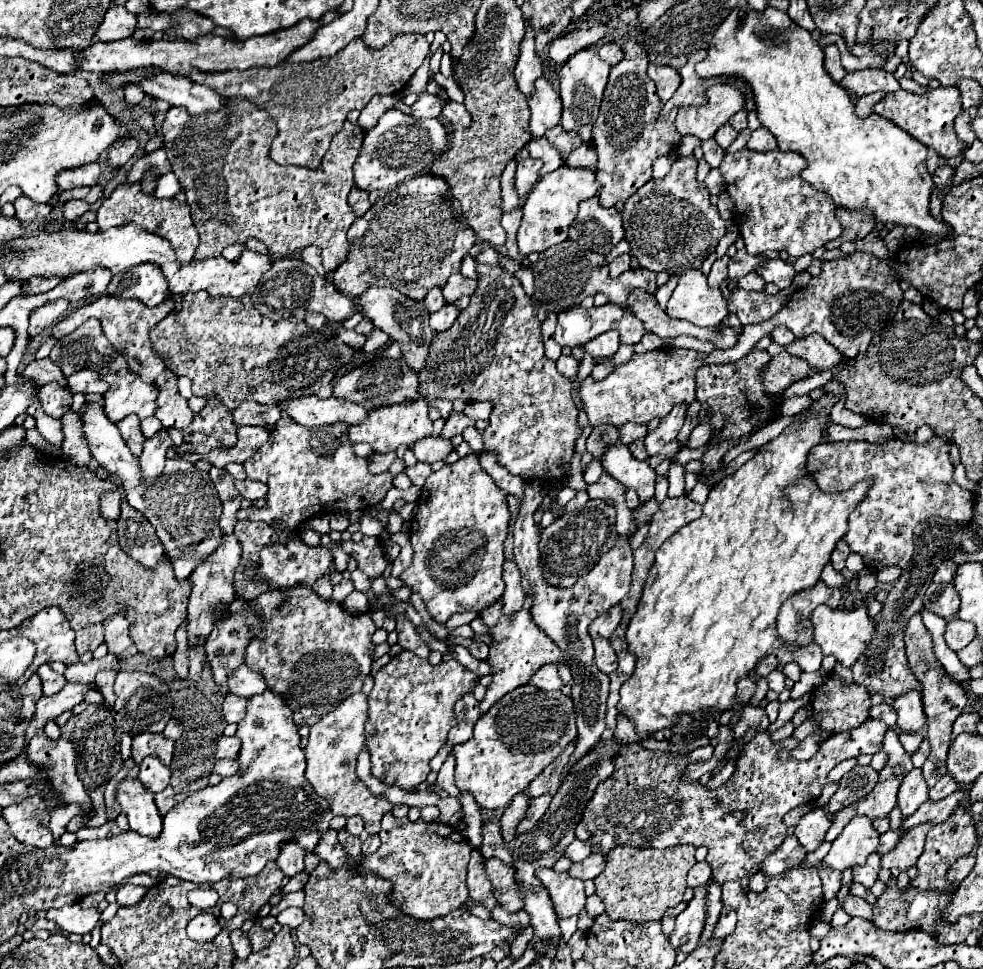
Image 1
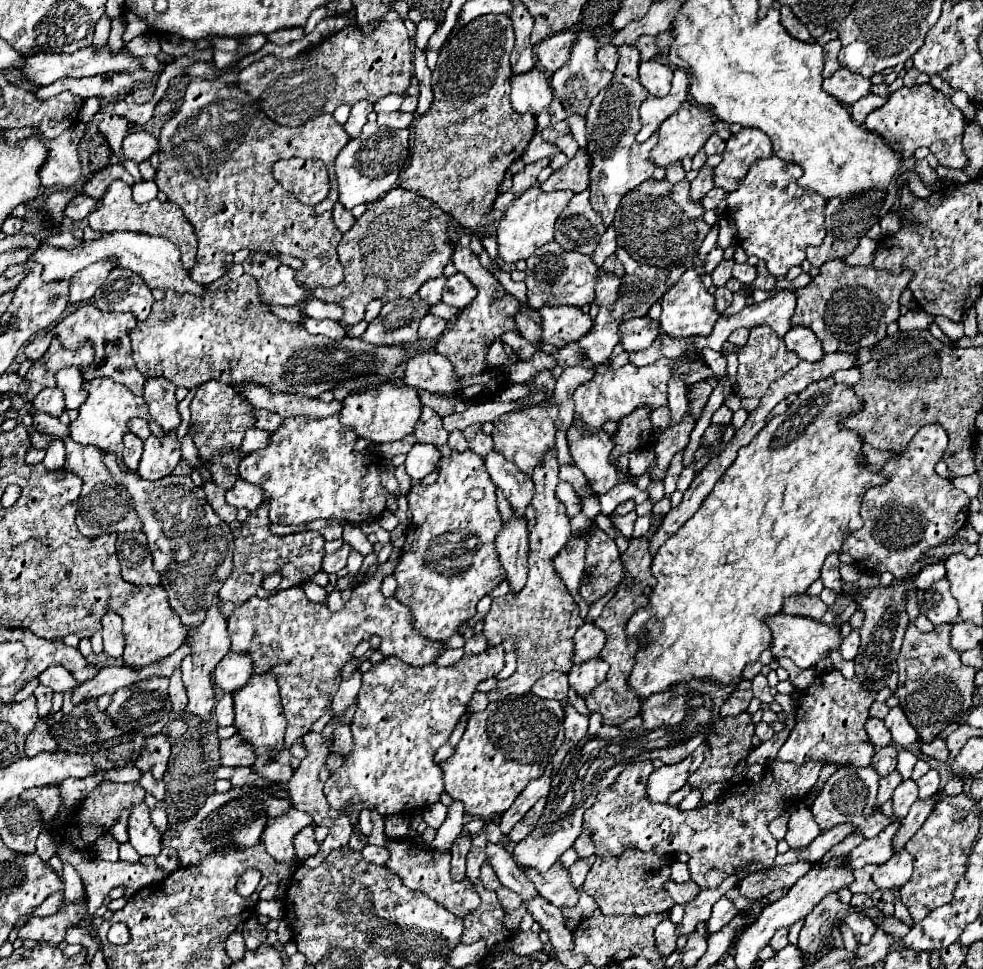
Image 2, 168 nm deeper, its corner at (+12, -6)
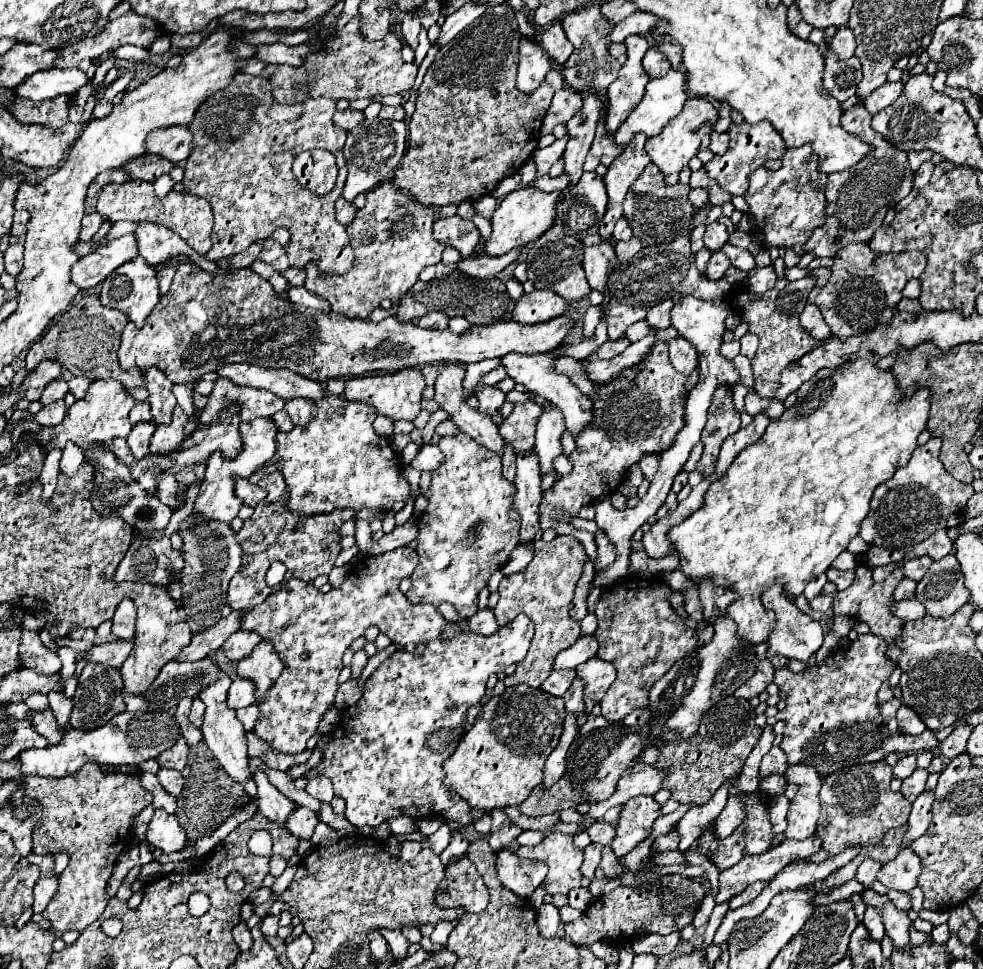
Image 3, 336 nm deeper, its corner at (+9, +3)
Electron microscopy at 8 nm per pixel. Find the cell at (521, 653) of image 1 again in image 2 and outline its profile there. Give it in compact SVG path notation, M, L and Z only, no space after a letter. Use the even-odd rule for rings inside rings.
M550 448L542 462L532 472L532 480L536 484L536 492L532 498L532 506L536 510L536 526L530 530L530 556L528 556L528 582L518 594L506 594L492 600L492 606L484 618L484 636L490 644L500 644L506 638L516 638L516 656L518 668L508 680L498 680L496 688L488 692L490 702L502 700L510 694L528 694L534 682L546 676L552 670L568 672L572 664L572 638L574 632L584 624L578 614L578 606L564 586L562 578L554 568L554 558L566 548L570 540L570 518L566 514L564 504L556 498L558 484L558 458L556 448Z

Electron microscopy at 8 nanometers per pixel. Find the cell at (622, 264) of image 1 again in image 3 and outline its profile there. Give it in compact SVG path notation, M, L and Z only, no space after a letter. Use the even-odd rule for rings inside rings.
M631 237L629 241L619 241L619 243L615 243L617 259L623 261L623 263L629 261L641 247L643 247L643 245L641 245L641 241L637 241L637 237Z

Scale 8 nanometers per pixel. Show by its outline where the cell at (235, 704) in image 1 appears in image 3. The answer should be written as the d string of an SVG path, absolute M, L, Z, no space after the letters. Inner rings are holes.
M237 677L231 683L229 695L227 695L227 707L241 709L241 707L247 707L247 705L253 705L253 685L249 685L249 681Z

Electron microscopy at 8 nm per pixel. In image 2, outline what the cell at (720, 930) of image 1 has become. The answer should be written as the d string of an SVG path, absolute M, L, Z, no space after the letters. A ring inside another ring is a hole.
M720 898L714 908L712 908L712 916L708 920L708 930L718 932L722 926L726 926L738 912L734 910L734 902L730 902L730 898Z

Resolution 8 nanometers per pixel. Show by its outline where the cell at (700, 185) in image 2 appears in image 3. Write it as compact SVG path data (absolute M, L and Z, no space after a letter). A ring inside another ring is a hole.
M691 189L691 193L689 193L689 201L691 201L691 205L695 207L695 211L697 211L703 203L707 203L707 199L709 199L709 191L707 191L707 189Z

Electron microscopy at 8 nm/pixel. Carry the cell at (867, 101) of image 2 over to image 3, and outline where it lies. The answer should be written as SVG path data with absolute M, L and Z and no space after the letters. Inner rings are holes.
M883 83L879 89L875 89L869 97L863 99L865 109L875 115L877 111L883 111L887 105L891 105L903 89L903 83Z

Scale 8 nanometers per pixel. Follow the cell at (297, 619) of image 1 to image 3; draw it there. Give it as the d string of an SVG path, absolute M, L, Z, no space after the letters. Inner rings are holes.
M399 547L381 555L367 555L359 561L361 565L353 565L343 585L331 589L329 593L321 593L313 583L305 583L301 579L289 579L279 591L271 593L263 603L241 611L241 629L255 631L263 637L263 641L269 641L285 665L277 685L273 685L269 697L265 697L265 705L259 707L261 717L257 719L257 725L253 729L261 739L265 739L281 753L301 753L305 749L305 743L315 733L321 715L331 707L335 699L337 677L343 669L341 657L345 649L351 645L353 639L361 637L369 625L379 627L381 633L385 633L393 643L401 647L411 643L429 643L439 637L451 641L461 633L461 625L455 621L453 623L445 621L445 617L437 611L437 607L409 603L407 597L399 591L399 581L411 575L417 565L417 555L413 549Z

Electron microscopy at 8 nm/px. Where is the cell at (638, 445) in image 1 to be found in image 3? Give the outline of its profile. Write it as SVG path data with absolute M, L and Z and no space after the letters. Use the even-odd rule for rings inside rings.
M647 453L647 455L643 455L639 459L639 467L641 467L641 471L643 471L643 475L647 479L653 479L653 475L657 471L657 463L659 463L659 455L657 453Z

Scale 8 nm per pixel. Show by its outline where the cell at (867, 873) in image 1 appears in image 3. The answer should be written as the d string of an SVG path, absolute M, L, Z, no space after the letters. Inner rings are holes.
M867 859L867 861L863 861L863 863L859 865L855 879L857 879L863 887L873 889L873 891L877 891L877 893L885 895L885 893L887 893L887 887L885 887L883 883L879 883L879 881L877 881L877 871L879 871L879 869L881 869L881 863L879 863L879 861Z

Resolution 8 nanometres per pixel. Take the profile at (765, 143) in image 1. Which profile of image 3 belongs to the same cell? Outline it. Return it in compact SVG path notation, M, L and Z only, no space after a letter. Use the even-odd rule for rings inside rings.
M759 121L757 125L749 125L749 123L731 125L727 133L731 137L729 149L723 155L713 157L705 165L705 171L711 179L715 179L731 195L743 195L745 189L749 187L749 173L753 173L753 169L757 169L767 159L779 159L781 153L787 151L787 147L781 141L781 135L769 125L769 121Z

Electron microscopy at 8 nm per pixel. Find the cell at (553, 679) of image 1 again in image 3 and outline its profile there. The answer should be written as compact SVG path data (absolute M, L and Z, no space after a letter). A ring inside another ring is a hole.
M557 669L551 671L551 675L543 681L543 689L555 697L561 697L573 683L575 669Z

